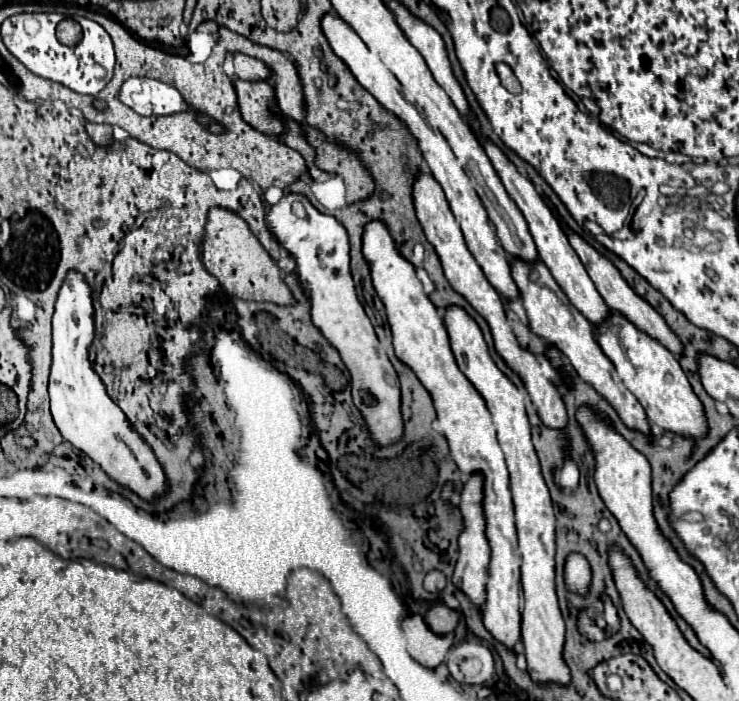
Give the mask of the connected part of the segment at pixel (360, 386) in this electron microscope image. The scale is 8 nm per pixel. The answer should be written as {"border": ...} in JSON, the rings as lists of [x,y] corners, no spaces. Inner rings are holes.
{"border":[[[293,193],[285,195],[277,205],[271,205],[271,209],[267,211],[267,223],[269,223],[269,229],[275,233],[277,241],[281,243],[281,247],[287,249],[297,263],[297,271],[301,275],[301,285],[303,285],[305,293],[311,297],[311,317],[313,317],[315,325],[319,327],[319,331],[327,337],[327,341],[341,353],[341,359],[351,373],[353,401],[355,401],[357,409],[363,413],[363,417],[373,433],[375,443],[389,445],[391,441],[399,441],[399,437],[403,437],[403,419],[401,419],[401,411],[399,411],[399,405],[401,405],[399,403],[399,379],[397,379],[397,373],[395,373],[391,361],[387,359],[379,339],[375,337],[371,321],[367,321],[367,315],[363,313],[363,307],[357,301],[355,282],[350,270],[350,245],[347,231],[343,229],[343,225],[339,225],[339,221],[335,221],[335,217],[319,213],[303,195],[293,195]],[[363,391],[377,401],[375,407],[365,407]]]}

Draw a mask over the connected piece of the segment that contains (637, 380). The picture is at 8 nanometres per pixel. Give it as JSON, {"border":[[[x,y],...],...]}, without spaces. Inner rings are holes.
{"border":[[[611,313],[611,317],[601,327],[595,327],[595,337],[597,337],[603,353],[615,365],[625,387],[643,405],[651,423],[655,423],[663,431],[671,431],[671,433],[689,437],[693,441],[707,437],[709,425],[707,425],[703,403],[693,393],[693,389],[673,353],[669,353],[663,345],[659,345],[659,341],[655,341],[655,339],[647,337],[643,331],[635,329],[635,325],[631,325],[619,313]]]}

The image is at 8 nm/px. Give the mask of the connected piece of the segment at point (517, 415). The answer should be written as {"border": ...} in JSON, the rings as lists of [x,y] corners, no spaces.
{"border":[[[447,307],[443,311],[443,319],[447,325],[451,349],[459,369],[473,383],[479,395],[485,399],[487,409],[493,415],[497,441],[505,453],[505,461],[511,477],[511,495],[515,505],[515,525],[517,525],[519,555],[521,555],[521,585],[525,595],[521,635],[525,641],[527,671],[533,677],[533,681],[541,681],[541,683],[555,681],[555,683],[567,685],[571,681],[571,673],[561,655],[563,641],[565,641],[565,621],[555,593],[555,513],[553,513],[553,501],[545,485],[535,447],[531,443],[531,425],[525,413],[523,393],[497,369],[497,365],[489,355],[481,329],[461,307]]]}

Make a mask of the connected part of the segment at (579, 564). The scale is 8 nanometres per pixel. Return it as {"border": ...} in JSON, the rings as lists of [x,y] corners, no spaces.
{"border":[[[571,553],[567,557],[567,563],[565,563],[567,589],[585,595],[587,587],[589,587],[589,581],[591,581],[591,569],[589,569],[587,559],[579,553]]]}

